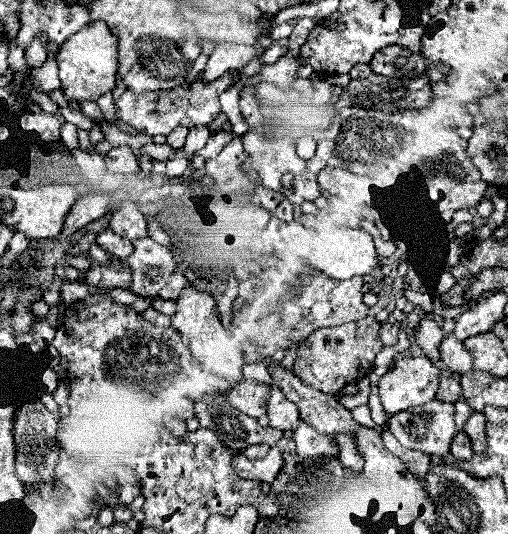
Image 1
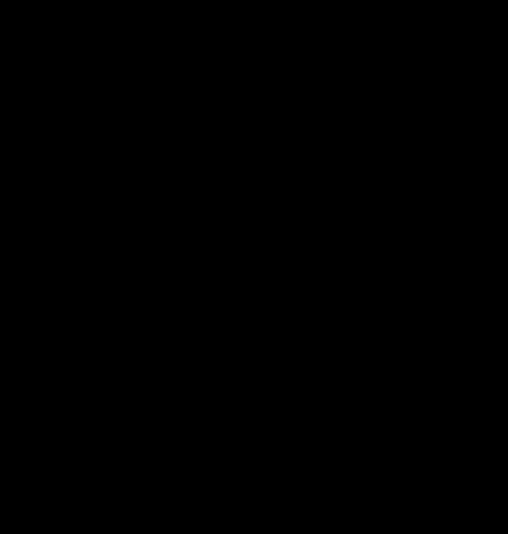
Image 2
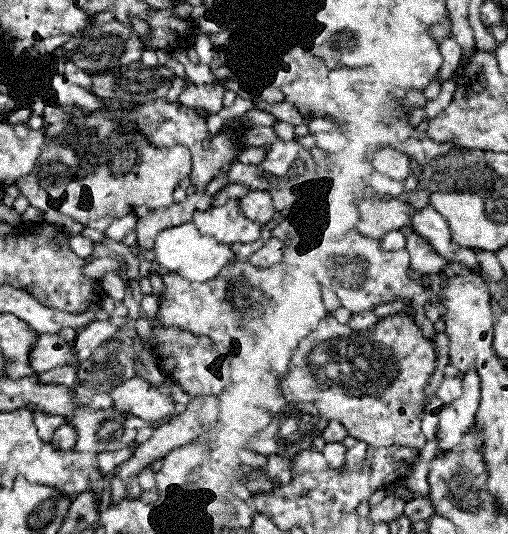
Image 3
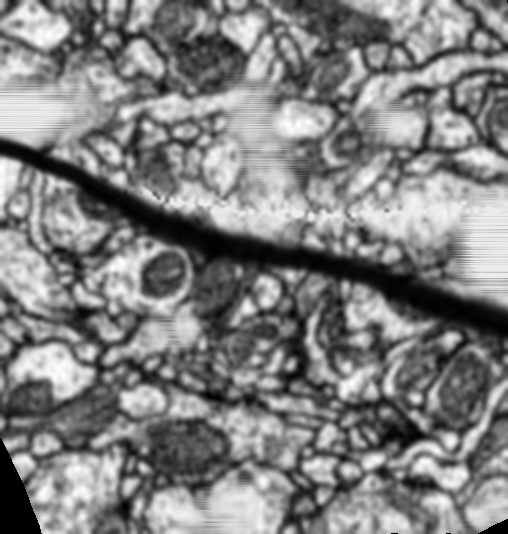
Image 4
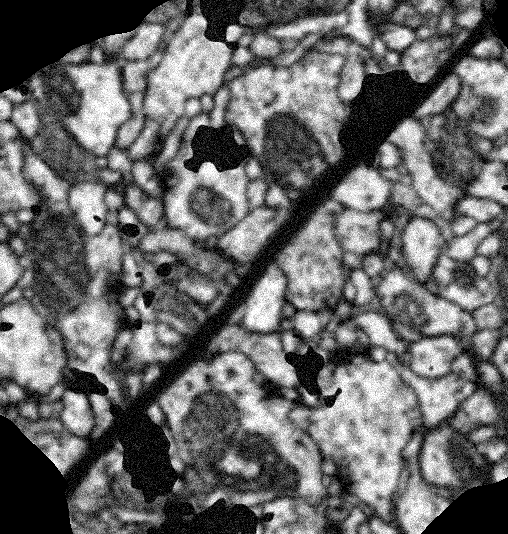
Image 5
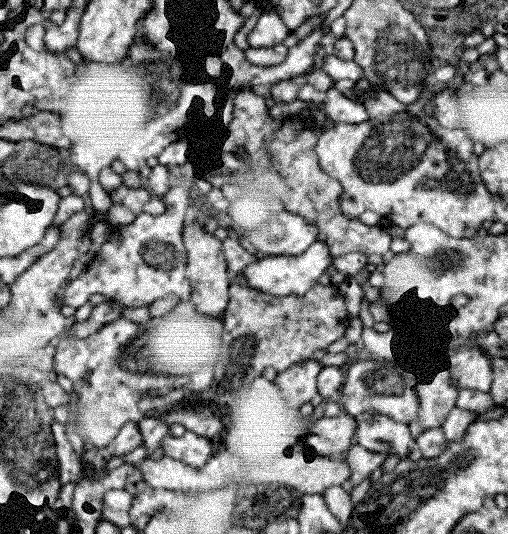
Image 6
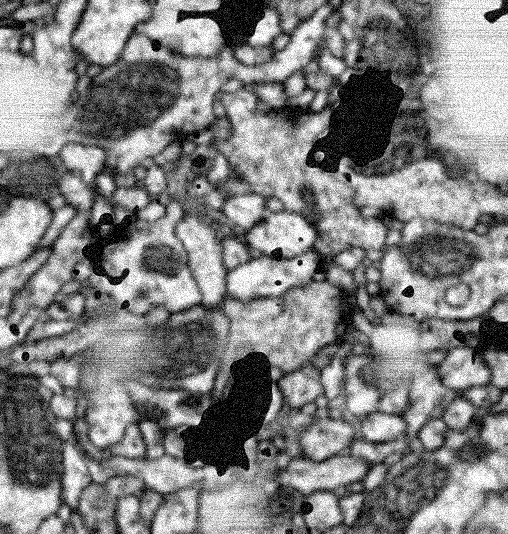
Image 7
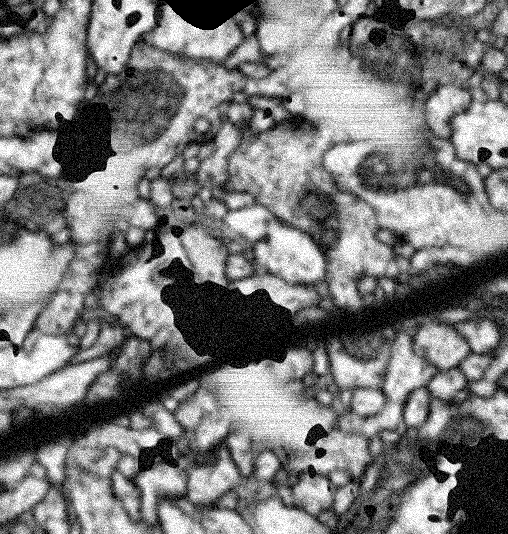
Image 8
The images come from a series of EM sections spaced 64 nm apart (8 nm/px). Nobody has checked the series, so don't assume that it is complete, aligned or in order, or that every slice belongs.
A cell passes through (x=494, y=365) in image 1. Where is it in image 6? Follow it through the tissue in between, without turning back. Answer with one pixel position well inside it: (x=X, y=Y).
(x=437, y=397)

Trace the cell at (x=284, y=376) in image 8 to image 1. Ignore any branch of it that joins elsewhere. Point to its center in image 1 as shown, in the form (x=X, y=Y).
(x=332, y=358)

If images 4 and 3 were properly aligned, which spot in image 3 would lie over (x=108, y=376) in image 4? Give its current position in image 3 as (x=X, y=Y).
(x=428, y=200)

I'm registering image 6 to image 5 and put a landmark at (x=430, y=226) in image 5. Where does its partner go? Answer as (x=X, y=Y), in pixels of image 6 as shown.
(x=326, y=443)

